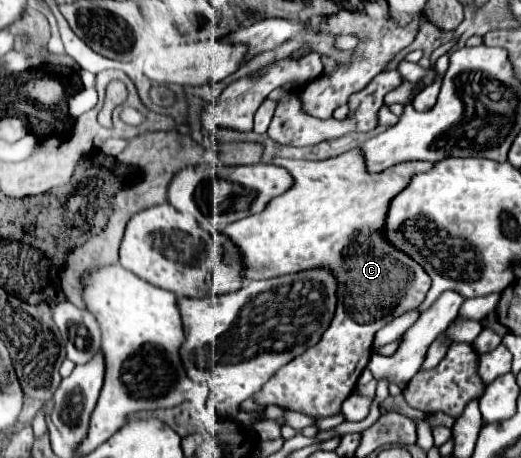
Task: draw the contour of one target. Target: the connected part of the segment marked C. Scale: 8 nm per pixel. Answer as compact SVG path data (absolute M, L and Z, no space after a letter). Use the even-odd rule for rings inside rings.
M358 149L346 151L338 157L324 161L294 161L274 157L272 163L290 171L294 179L290 191L286 191L286 195L278 195L278 199L272 199L258 215L250 215L220 229L240 249L244 279L246 281L268 279L324 265L334 271L340 289L338 289L336 315L328 331L324 331L322 339L306 353L302 353L298 359L292 359L290 363L286 363L286 367L280 367L270 377L270 383L266 383L266 387L262 387L262 391L254 395L254 401L260 407L278 405L284 411L298 411L314 419L330 417L340 413L342 401L354 391L360 373L366 369L368 359L372 355L372 341L376 331L382 329L394 317L418 307L432 285L428 273L408 255L396 251L390 243L386 243L382 235L382 225L390 199L410 183L412 175L428 171L432 163L408 161L398 163L382 173L368 173L364 167L362 153Z

